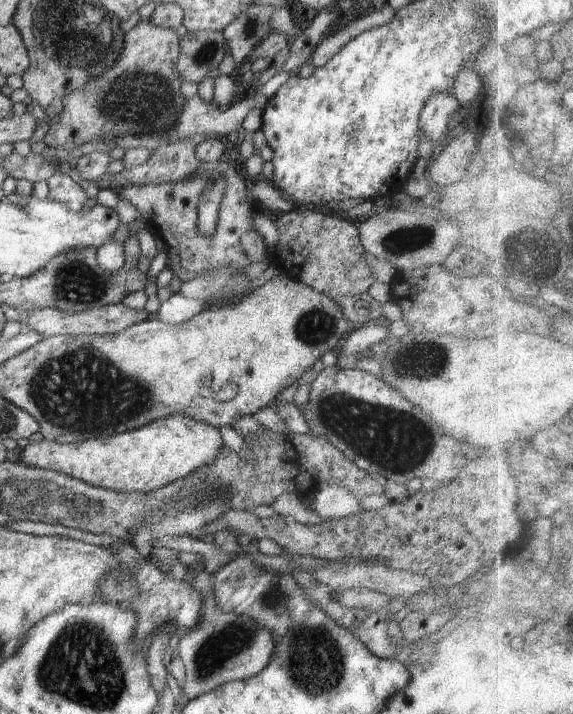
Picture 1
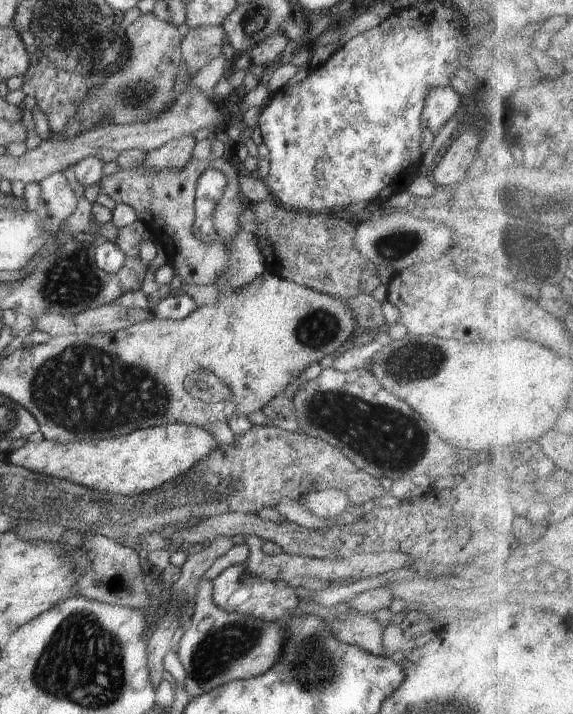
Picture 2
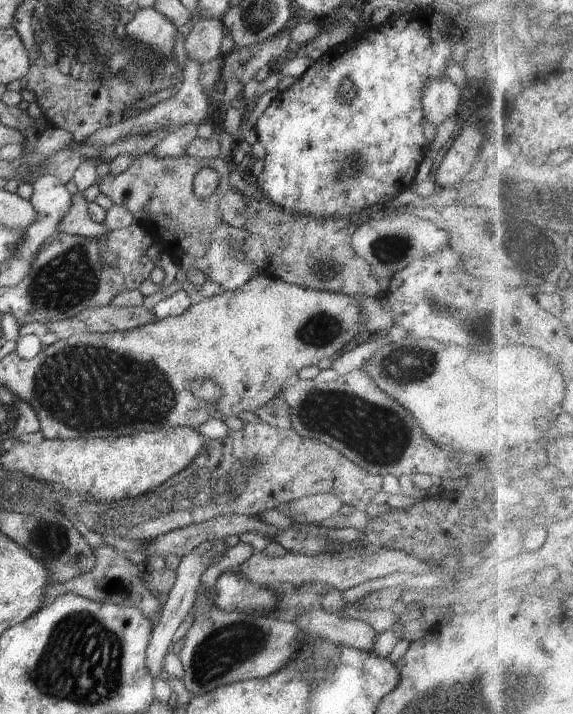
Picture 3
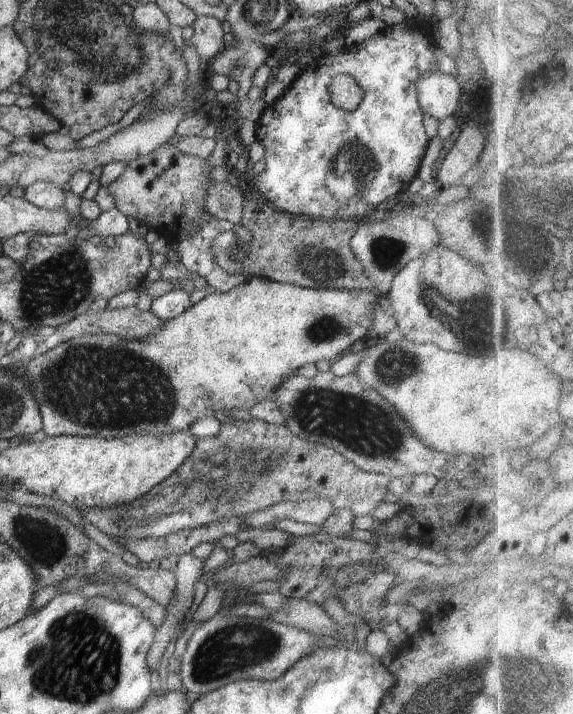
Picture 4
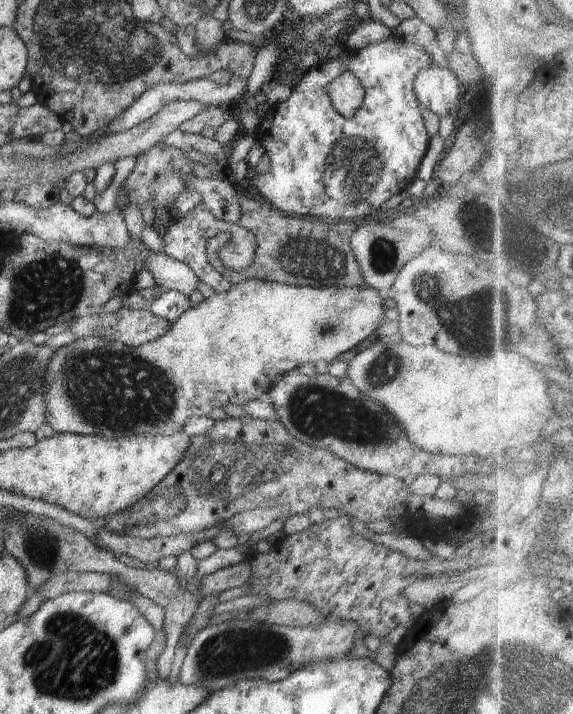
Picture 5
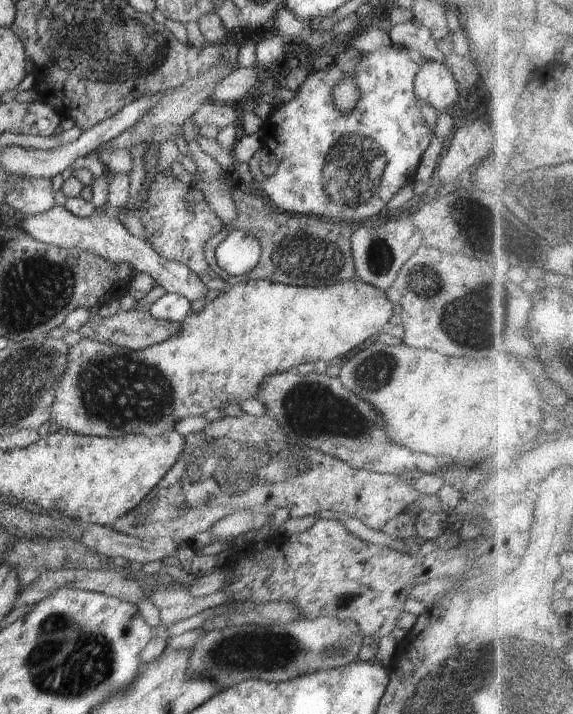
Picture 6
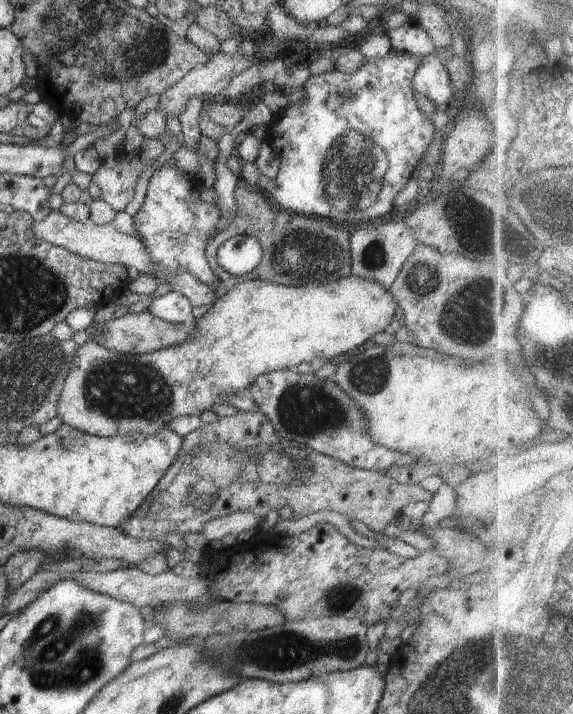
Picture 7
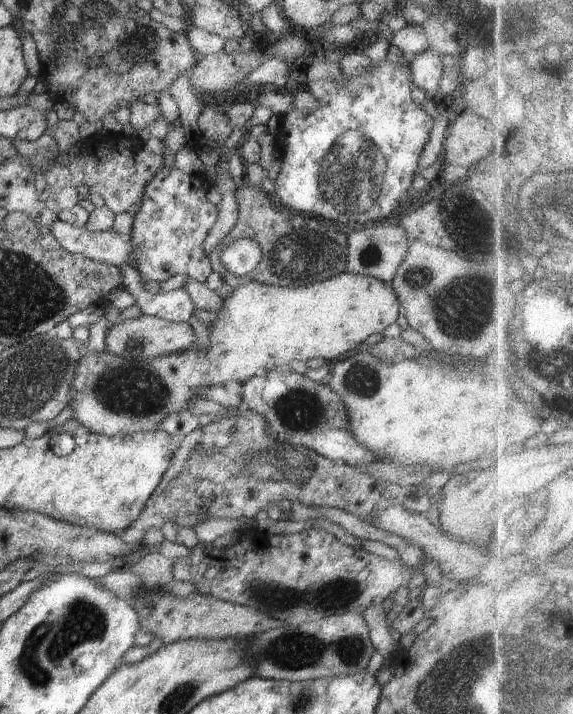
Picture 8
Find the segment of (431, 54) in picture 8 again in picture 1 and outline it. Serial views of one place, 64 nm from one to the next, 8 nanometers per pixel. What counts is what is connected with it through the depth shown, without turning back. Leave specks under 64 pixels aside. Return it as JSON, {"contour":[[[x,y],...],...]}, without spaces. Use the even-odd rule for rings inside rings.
{"contour":[[[450,91],[432,94],[425,107],[419,114],[421,132],[426,134],[434,144],[442,141],[447,136],[448,122],[452,114],[458,110],[458,100]]]}

